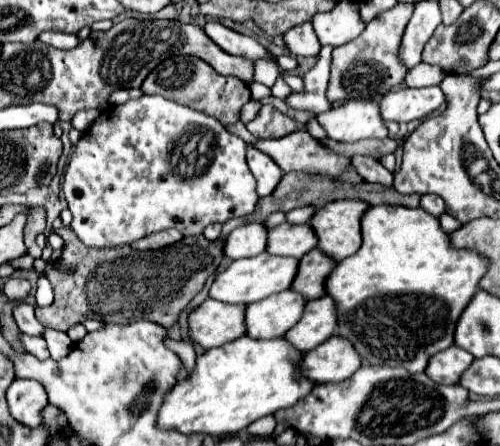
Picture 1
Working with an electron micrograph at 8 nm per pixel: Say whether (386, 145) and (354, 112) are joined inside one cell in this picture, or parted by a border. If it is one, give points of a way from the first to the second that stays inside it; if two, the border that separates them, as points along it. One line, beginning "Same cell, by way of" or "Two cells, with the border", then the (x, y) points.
Two cells, with the border (329, 138), (337, 142), (345, 143), (358, 142), (369, 138), (388, 138)

